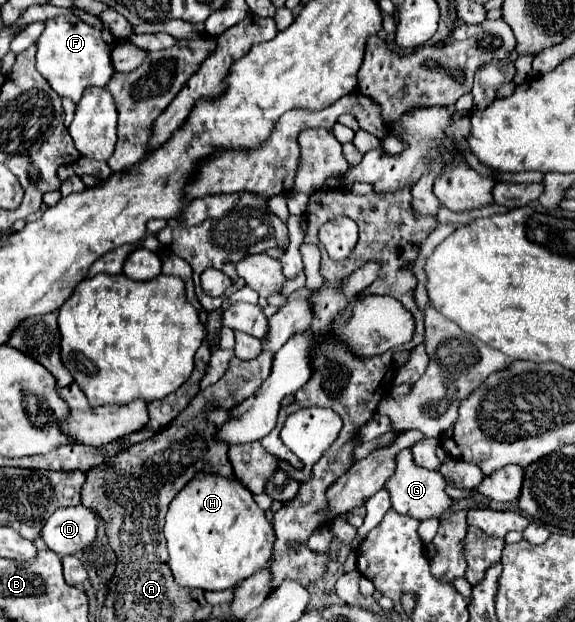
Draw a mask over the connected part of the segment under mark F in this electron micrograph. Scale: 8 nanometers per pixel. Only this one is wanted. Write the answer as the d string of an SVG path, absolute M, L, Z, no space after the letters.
M54 16L44 22L44 32L38 38L36 68L60 96L80 102L86 86L106 86L112 78L112 46L116 46L116 38L108 28L96 30L76 16Z

